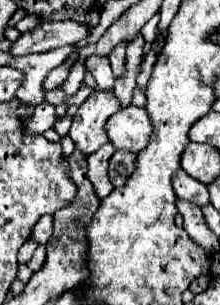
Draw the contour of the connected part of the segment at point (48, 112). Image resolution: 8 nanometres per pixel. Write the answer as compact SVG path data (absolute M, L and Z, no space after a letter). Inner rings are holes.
M44 101L35 107L34 114L25 126L24 131L30 135L42 135L48 129L53 128L56 117L55 106Z

